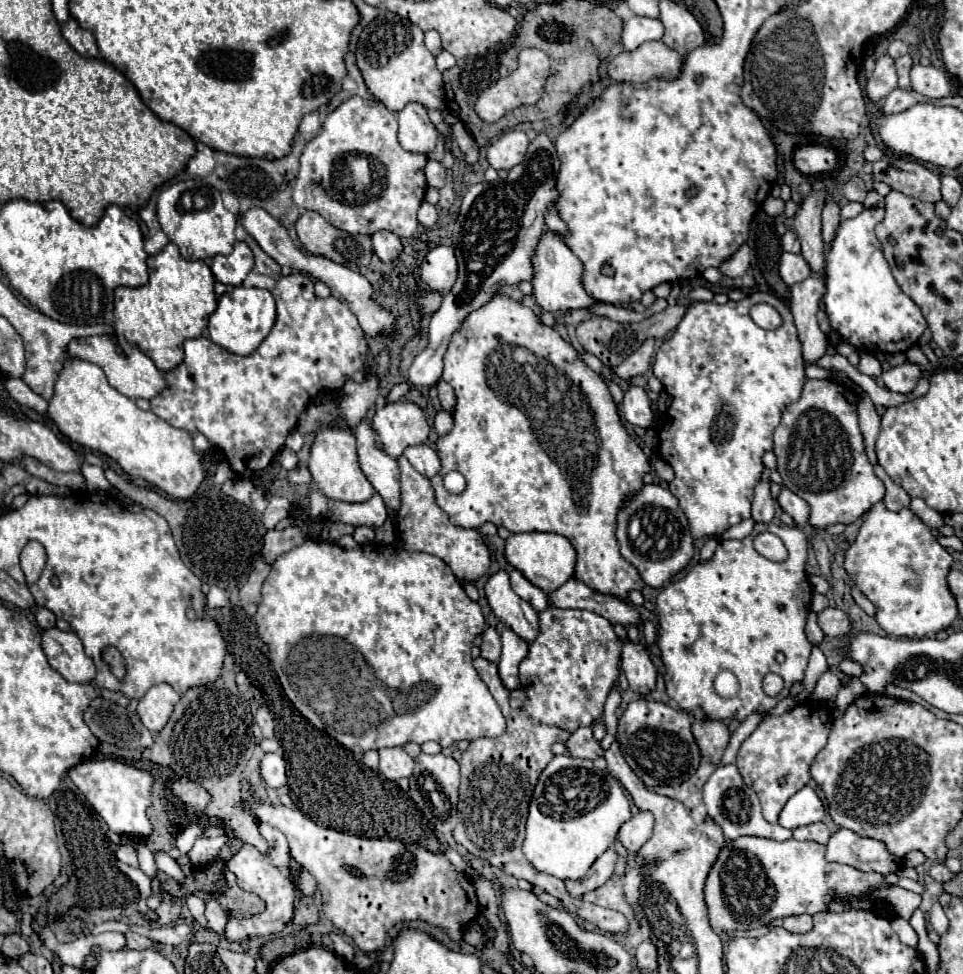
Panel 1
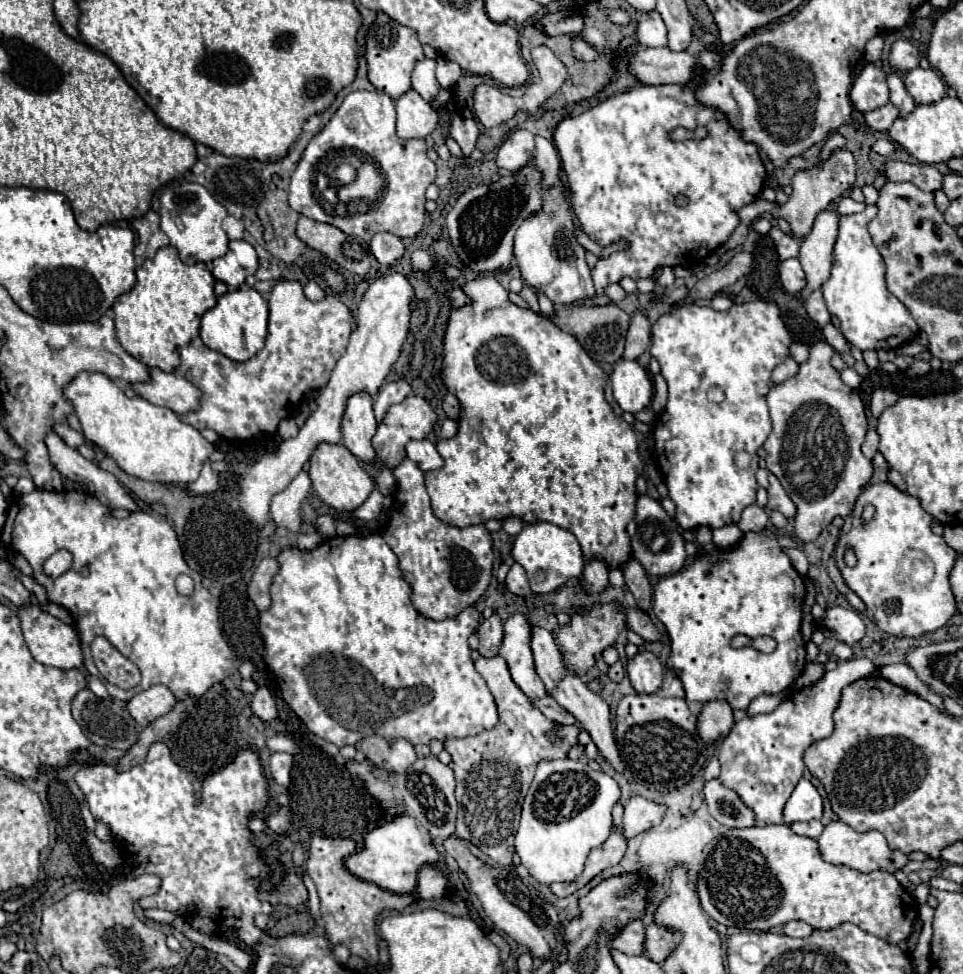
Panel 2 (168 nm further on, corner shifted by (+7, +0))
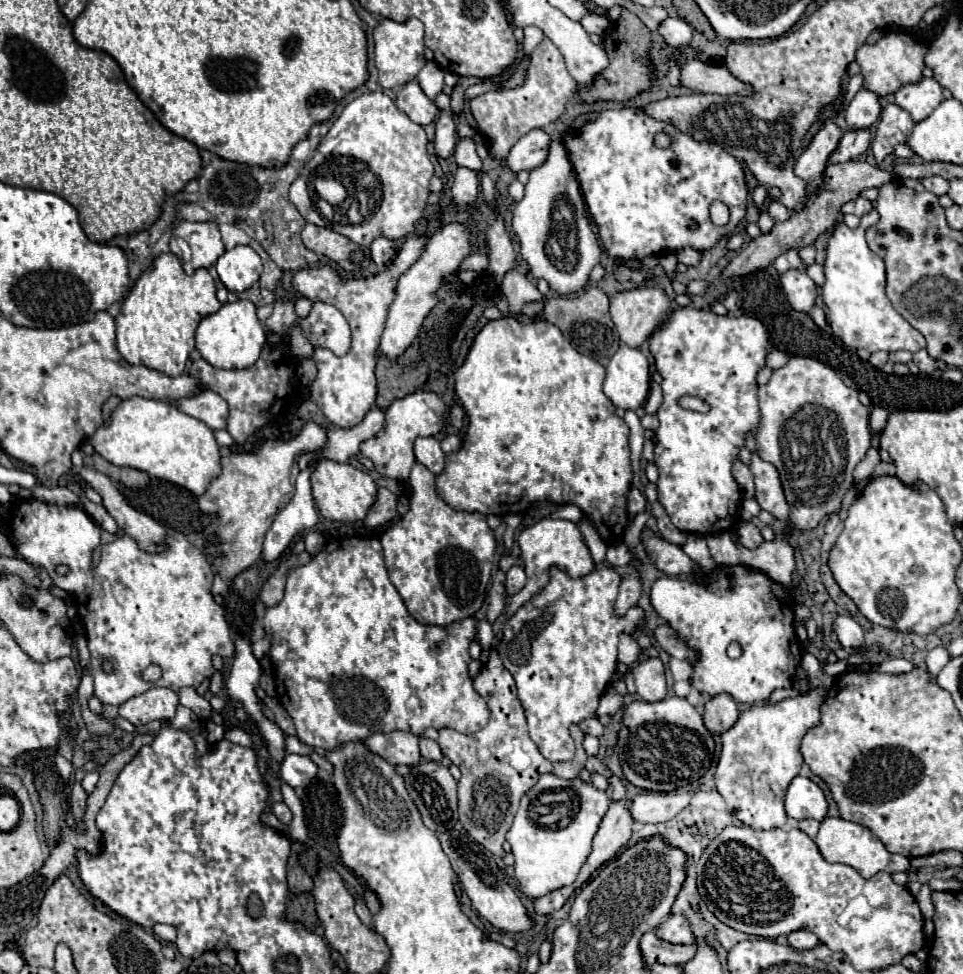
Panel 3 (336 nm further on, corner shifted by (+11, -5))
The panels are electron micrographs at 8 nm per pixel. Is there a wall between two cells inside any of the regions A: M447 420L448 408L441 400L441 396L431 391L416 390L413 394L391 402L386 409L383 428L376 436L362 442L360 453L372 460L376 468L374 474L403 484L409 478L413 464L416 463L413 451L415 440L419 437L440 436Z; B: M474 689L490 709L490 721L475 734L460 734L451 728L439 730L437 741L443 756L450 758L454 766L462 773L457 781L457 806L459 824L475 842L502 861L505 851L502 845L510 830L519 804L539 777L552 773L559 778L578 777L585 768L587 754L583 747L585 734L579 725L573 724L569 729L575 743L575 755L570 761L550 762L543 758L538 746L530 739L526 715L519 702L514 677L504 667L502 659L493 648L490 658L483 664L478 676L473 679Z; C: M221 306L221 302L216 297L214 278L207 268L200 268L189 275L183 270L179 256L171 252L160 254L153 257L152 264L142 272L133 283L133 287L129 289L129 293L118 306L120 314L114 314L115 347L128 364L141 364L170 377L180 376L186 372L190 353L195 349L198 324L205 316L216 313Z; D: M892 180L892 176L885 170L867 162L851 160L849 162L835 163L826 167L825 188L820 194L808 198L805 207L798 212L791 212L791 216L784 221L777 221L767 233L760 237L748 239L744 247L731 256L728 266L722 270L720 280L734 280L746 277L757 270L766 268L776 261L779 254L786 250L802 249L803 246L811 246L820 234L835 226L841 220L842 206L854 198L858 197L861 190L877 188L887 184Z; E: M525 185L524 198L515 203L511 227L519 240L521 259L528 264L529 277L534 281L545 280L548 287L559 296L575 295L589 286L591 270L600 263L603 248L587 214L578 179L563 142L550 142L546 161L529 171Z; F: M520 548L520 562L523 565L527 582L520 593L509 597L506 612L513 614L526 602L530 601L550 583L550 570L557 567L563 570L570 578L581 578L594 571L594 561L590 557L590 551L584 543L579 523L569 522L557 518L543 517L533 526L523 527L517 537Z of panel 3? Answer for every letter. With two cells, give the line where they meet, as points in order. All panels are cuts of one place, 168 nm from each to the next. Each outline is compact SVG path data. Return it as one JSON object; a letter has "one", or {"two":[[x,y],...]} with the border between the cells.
{"A":"one","B":"one","C":"one","D":"one","E":"one","F":"one"}

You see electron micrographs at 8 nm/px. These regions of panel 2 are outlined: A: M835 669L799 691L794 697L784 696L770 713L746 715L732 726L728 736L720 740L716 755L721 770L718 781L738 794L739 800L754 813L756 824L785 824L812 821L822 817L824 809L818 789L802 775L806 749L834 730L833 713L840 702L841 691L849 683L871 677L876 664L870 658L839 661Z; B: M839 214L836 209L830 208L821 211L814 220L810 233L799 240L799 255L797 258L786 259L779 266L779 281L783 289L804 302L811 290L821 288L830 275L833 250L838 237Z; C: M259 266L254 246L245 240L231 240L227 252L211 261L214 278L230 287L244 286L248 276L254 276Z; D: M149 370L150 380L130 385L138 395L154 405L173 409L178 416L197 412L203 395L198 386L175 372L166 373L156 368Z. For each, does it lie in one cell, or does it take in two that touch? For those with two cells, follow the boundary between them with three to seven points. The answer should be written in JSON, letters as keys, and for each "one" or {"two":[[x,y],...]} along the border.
{"A":{"two":[[802,777],[795,784],[783,807],[783,821]]},"B":{"two":[[796,258],[799,260],[806,281],[799,296]]},"C":"one","D":"one"}

